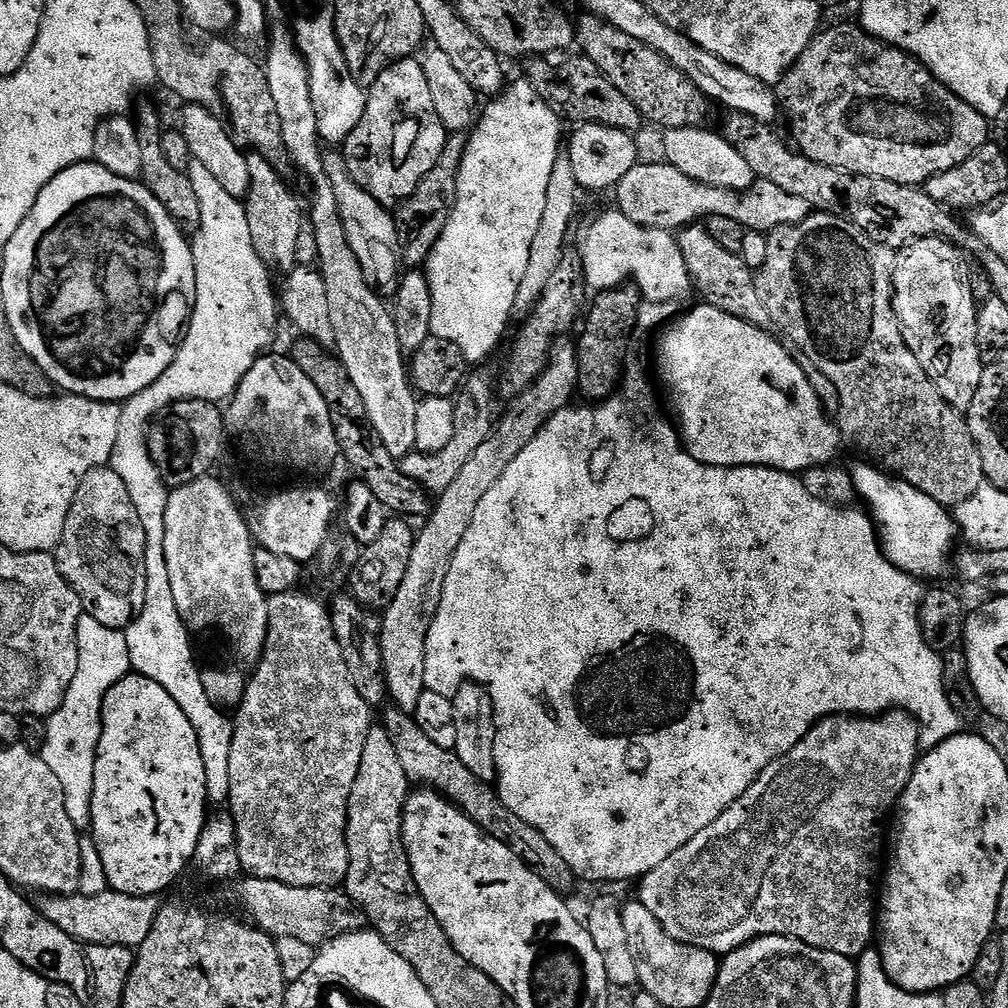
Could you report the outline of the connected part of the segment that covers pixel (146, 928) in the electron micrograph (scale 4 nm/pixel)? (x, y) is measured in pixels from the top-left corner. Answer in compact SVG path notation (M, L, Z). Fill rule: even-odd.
M109 890L93 896L44 894L39 897L38 907L46 919L58 926L58 930L70 934L70 938L78 942L94 946L122 946L135 950L142 942L146 942L162 904L155 896L135 896Z

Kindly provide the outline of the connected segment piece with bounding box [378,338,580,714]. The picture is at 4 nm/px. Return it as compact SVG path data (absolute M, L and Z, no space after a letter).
M560 338L548 353L548 364L540 372L540 377L515 397L508 409L503 409L492 433L470 454L470 462L462 466L462 471L454 477L454 482L435 497L432 513L428 515L424 529L416 532L414 550L410 550L410 562L406 565L406 575L398 594L383 609L384 621L379 621L378 635L382 646L382 664L386 666L388 699L397 708L409 714L415 713L418 698L426 690L426 638L430 626L442 606L442 590L446 574L450 574L450 562L454 550L462 543L470 522L474 522L474 510L478 502L489 492L490 486L506 474L506 466L530 446L530 442L542 430L542 426L554 413L573 403L572 395L577 395L580 387L580 363L576 357L576 345L571 339Z

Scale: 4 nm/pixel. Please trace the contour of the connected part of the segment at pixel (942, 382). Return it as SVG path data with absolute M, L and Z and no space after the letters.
M927 236L913 240L899 253L892 275L892 305L900 328L904 331L906 346L910 346L922 370L926 370L930 382L938 386L938 394L942 394L948 405L961 414L967 413L970 402L974 402L974 394L978 394L978 382L982 382L986 367L978 346L978 299L972 293L972 280L968 277L968 264L964 259L965 253L949 240L940 236Z

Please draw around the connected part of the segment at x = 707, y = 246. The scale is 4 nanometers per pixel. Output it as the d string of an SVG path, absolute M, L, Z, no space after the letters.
M689 226L679 233L682 258L686 258L686 270L692 279L693 289L703 303L714 306L734 318L742 318L742 322L753 324L765 330L773 327L766 305L762 303L762 294L756 289L756 277L753 269L748 269L743 255L735 256L730 250L722 250L714 238L710 238L707 227Z

